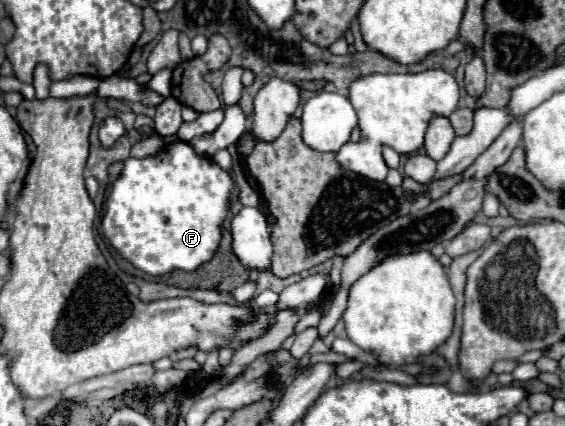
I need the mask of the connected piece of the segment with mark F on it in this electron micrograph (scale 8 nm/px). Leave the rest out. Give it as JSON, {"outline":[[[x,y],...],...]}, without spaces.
{"outline":[[[170,142],[154,156],[128,158],[122,176],[112,182],[106,198],[106,214],[102,218],[102,232],[116,248],[116,252],[150,276],[164,276],[172,270],[194,272],[208,262],[222,238],[224,220],[230,212],[230,196],[234,190],[232,176],[222,170],[212,158],[198,154],[188,142]]]}

